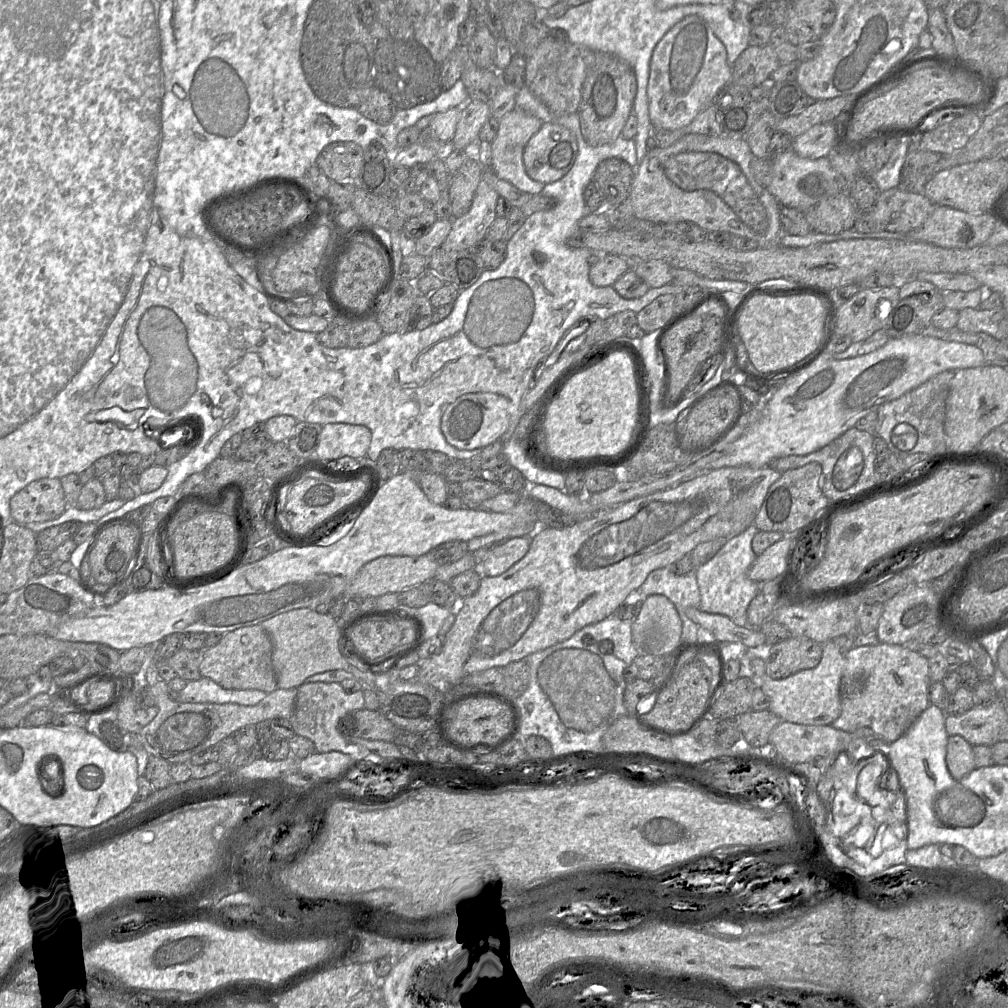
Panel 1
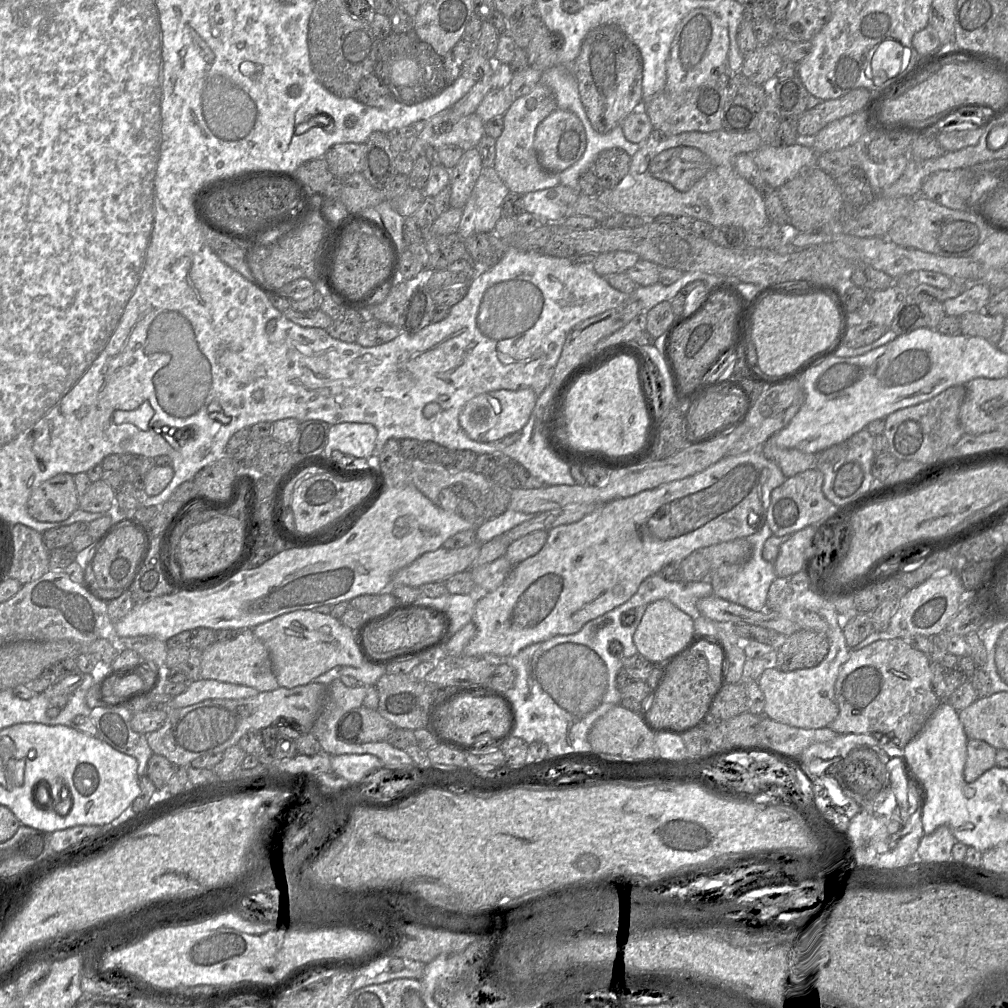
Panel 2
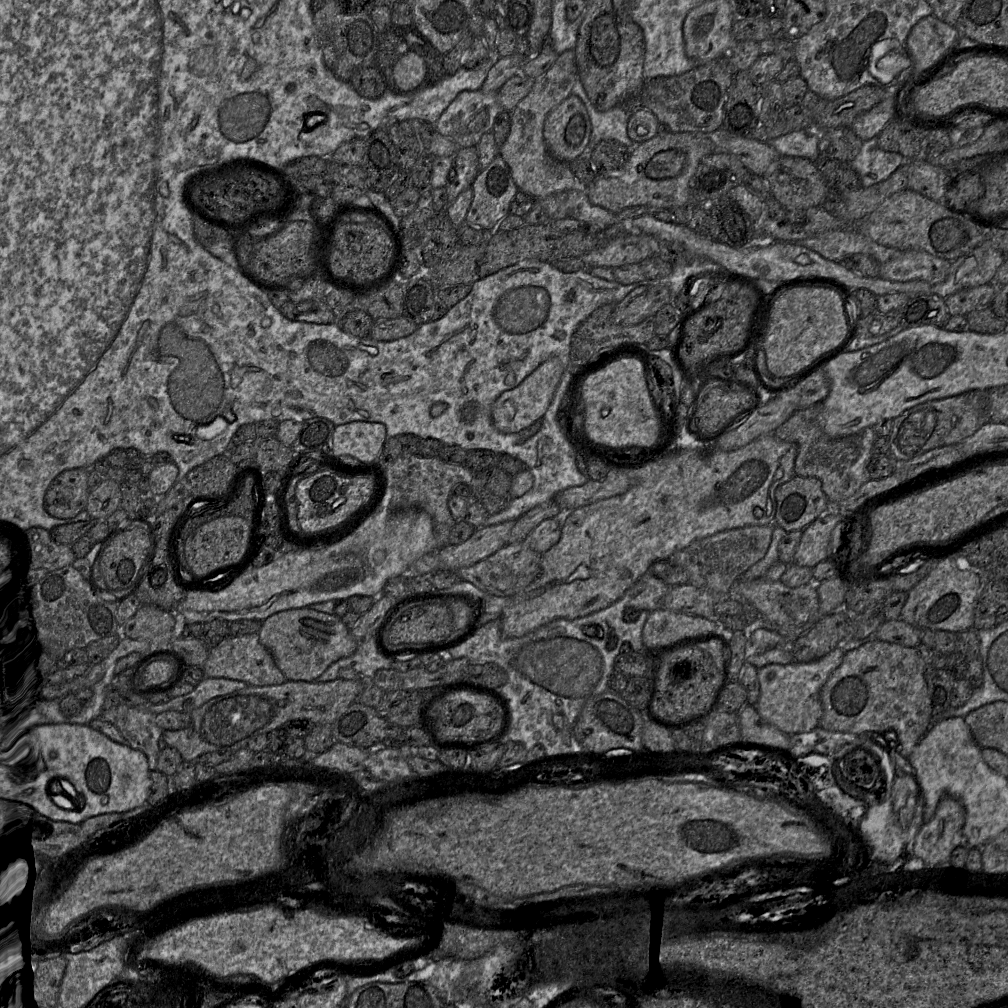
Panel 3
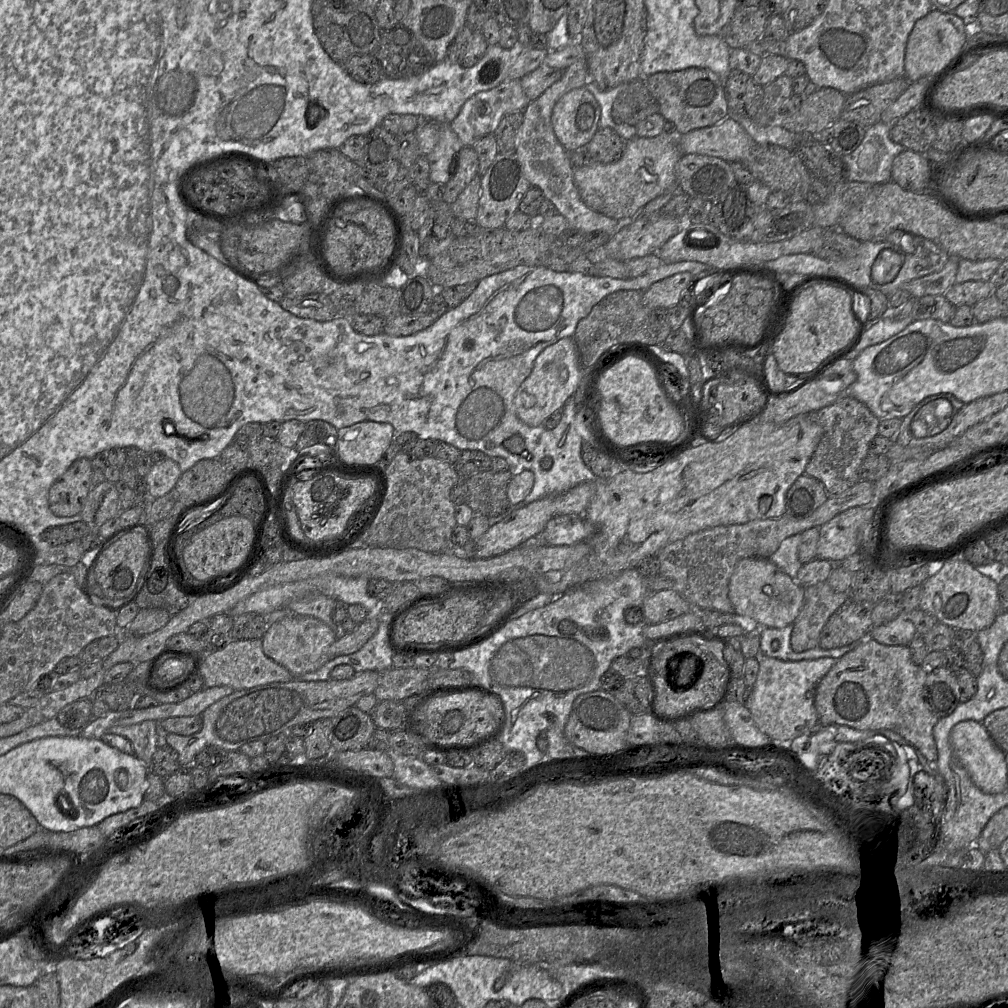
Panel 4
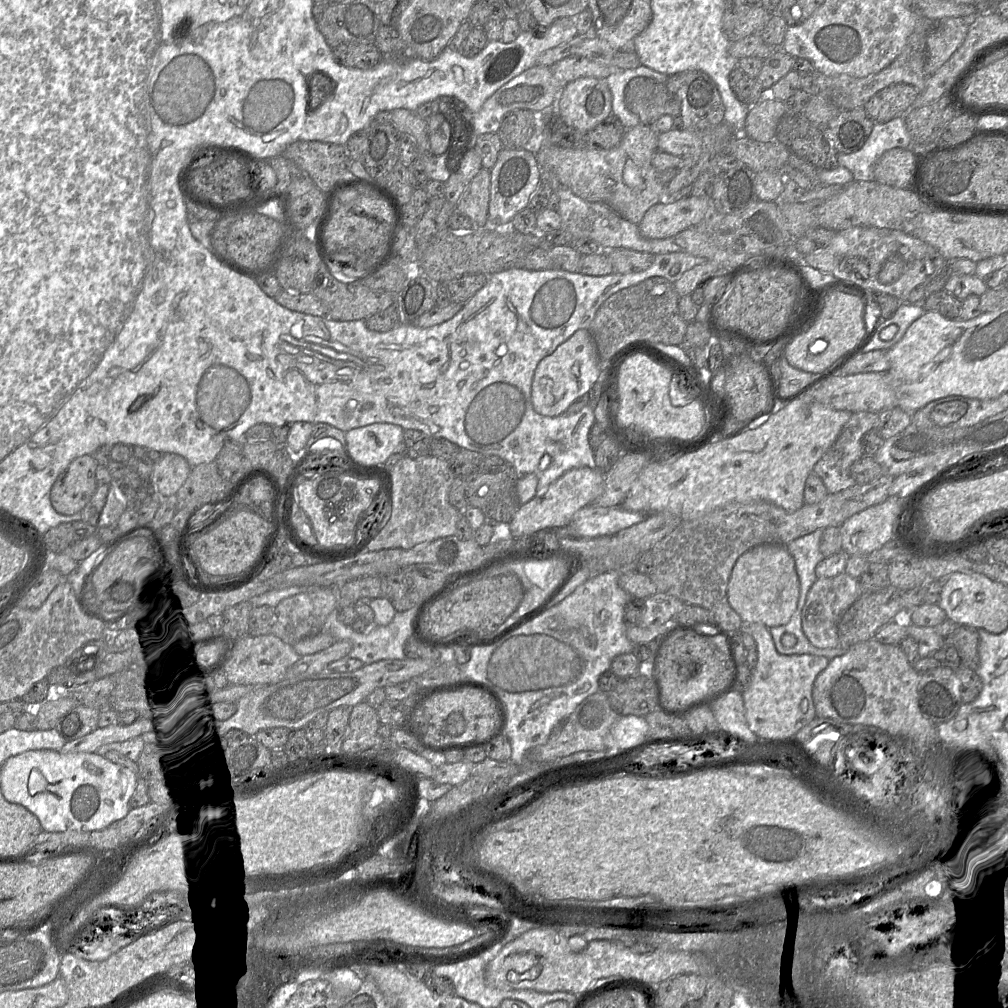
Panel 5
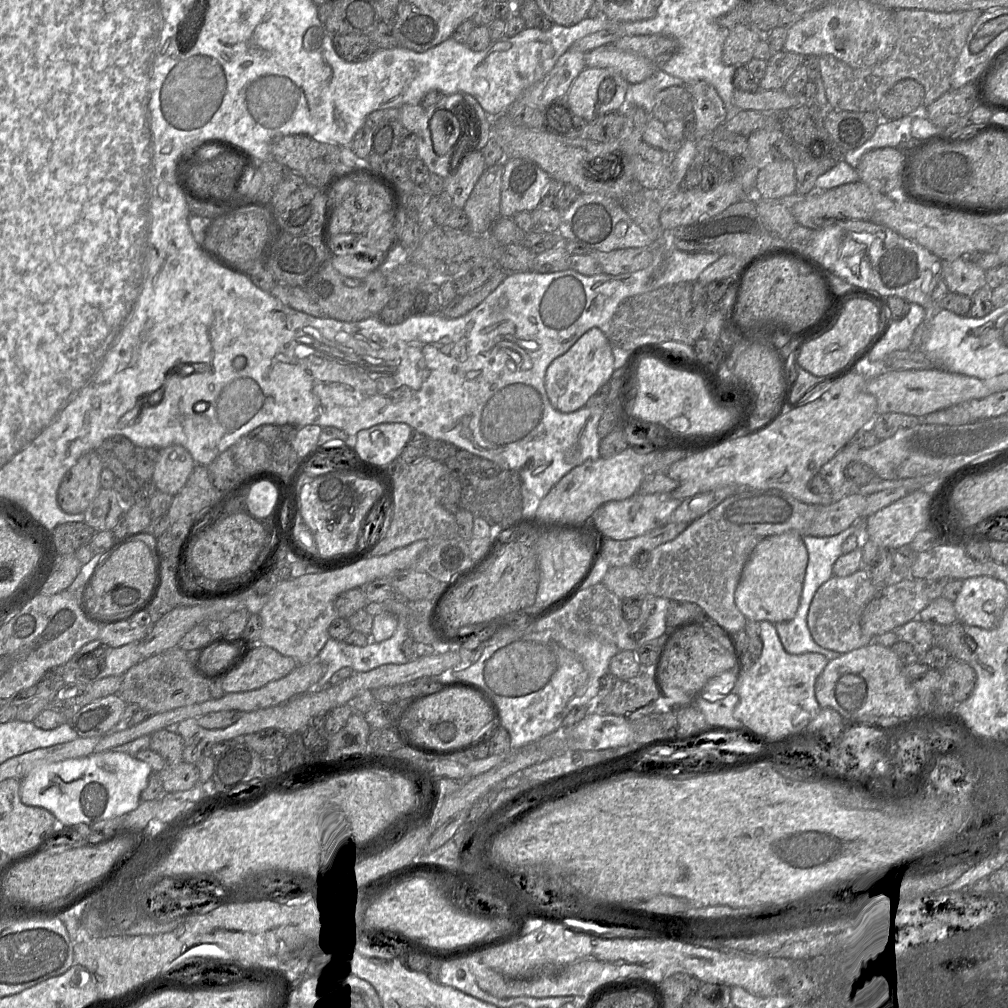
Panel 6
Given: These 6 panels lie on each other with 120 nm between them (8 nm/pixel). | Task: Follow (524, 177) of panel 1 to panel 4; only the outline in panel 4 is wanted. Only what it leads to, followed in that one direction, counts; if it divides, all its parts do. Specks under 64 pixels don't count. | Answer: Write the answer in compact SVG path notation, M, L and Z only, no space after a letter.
M580 59L565 68L562 77L523 110L523 123L515 137L514 152L531 187L542 191L544 198L553 203L558 214L565 217L569 228L585 233L604 232L611 237L623 227L620 227L616 219L588 208L581 200L574 182L574 168L570 162L569 152L557 140L551 123L556 102L569 91L584 87L588 81L589 72L585 59Z

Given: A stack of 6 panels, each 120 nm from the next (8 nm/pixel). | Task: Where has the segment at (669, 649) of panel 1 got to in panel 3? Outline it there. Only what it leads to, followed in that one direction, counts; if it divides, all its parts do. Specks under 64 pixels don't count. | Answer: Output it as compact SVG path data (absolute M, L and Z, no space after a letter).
M665 608L649 613L642 630L642 641L647 649L669 644L679 638L700 633L724 634L719 622Z

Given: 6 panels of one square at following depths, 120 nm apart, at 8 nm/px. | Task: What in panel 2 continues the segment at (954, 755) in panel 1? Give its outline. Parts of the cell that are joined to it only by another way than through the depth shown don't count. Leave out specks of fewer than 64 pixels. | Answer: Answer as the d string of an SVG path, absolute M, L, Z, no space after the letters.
M969 739L967 742L967 758L964 767L964 780L974 782L987 770L996 765L997 750L981 740Z

